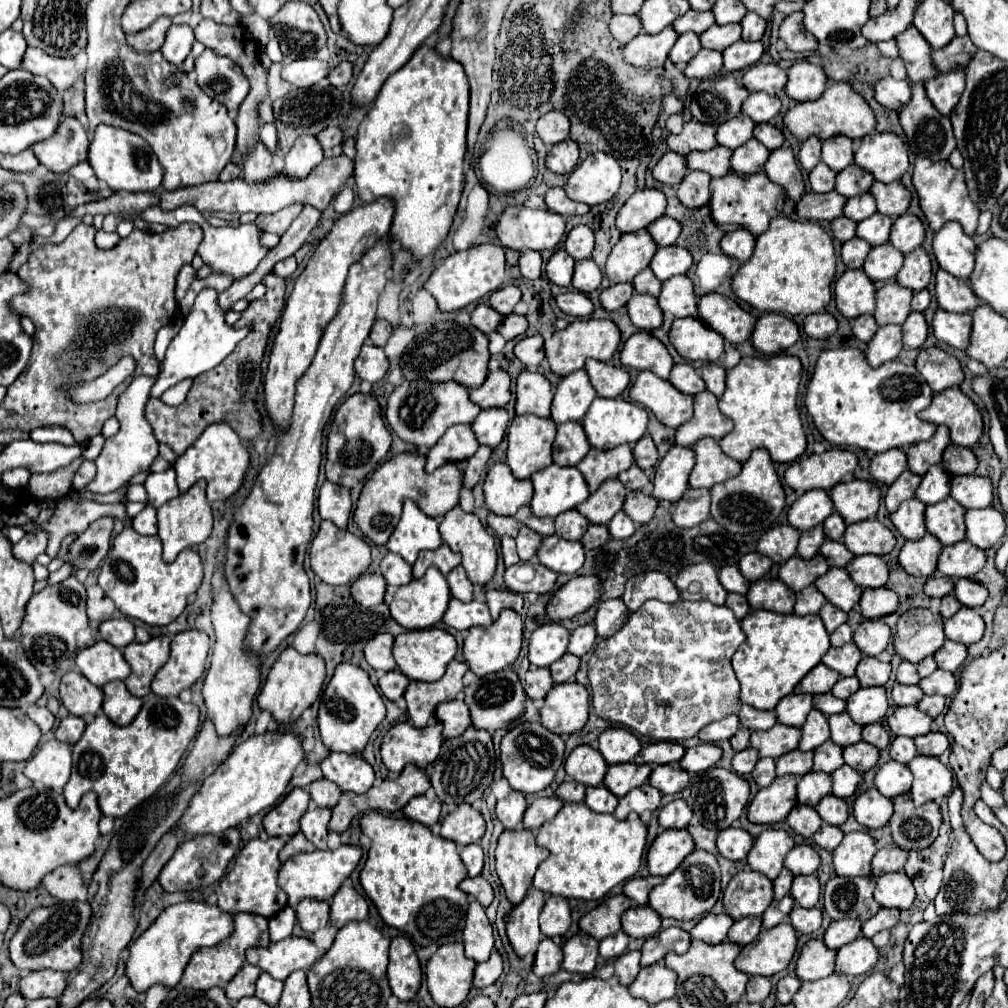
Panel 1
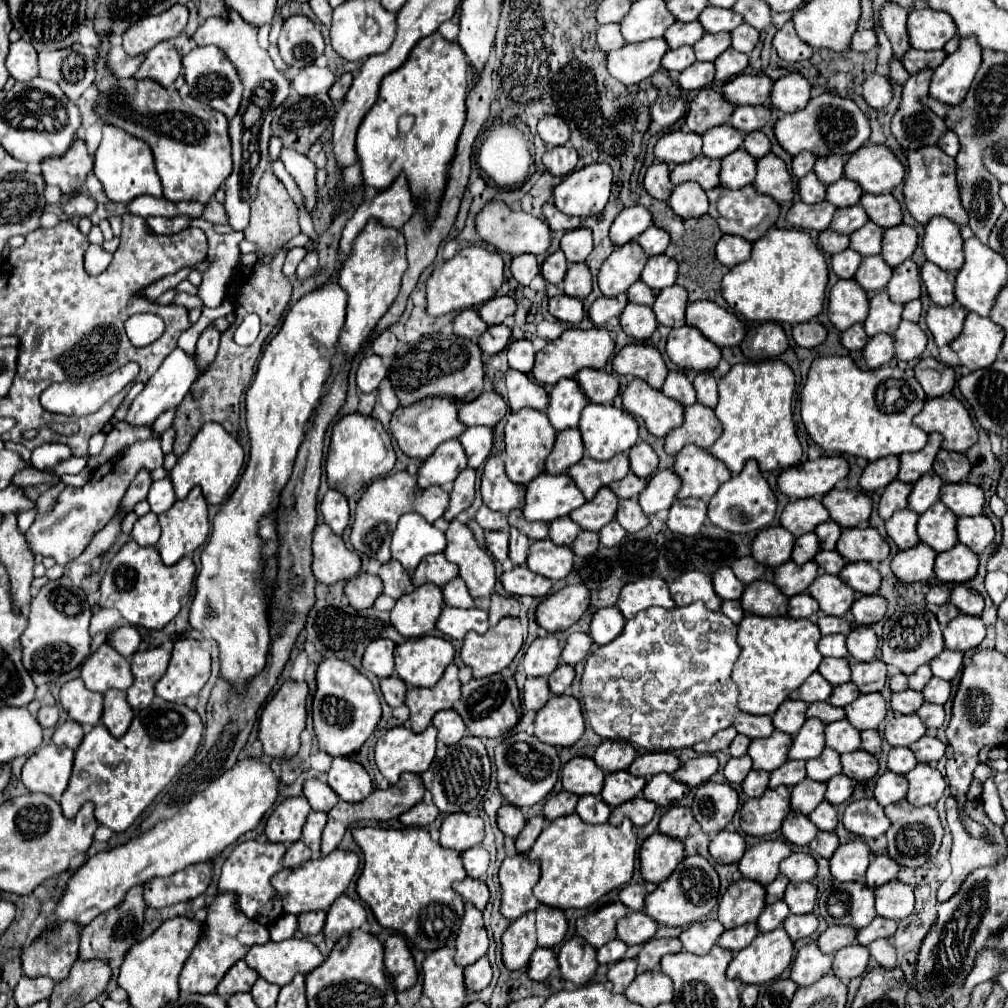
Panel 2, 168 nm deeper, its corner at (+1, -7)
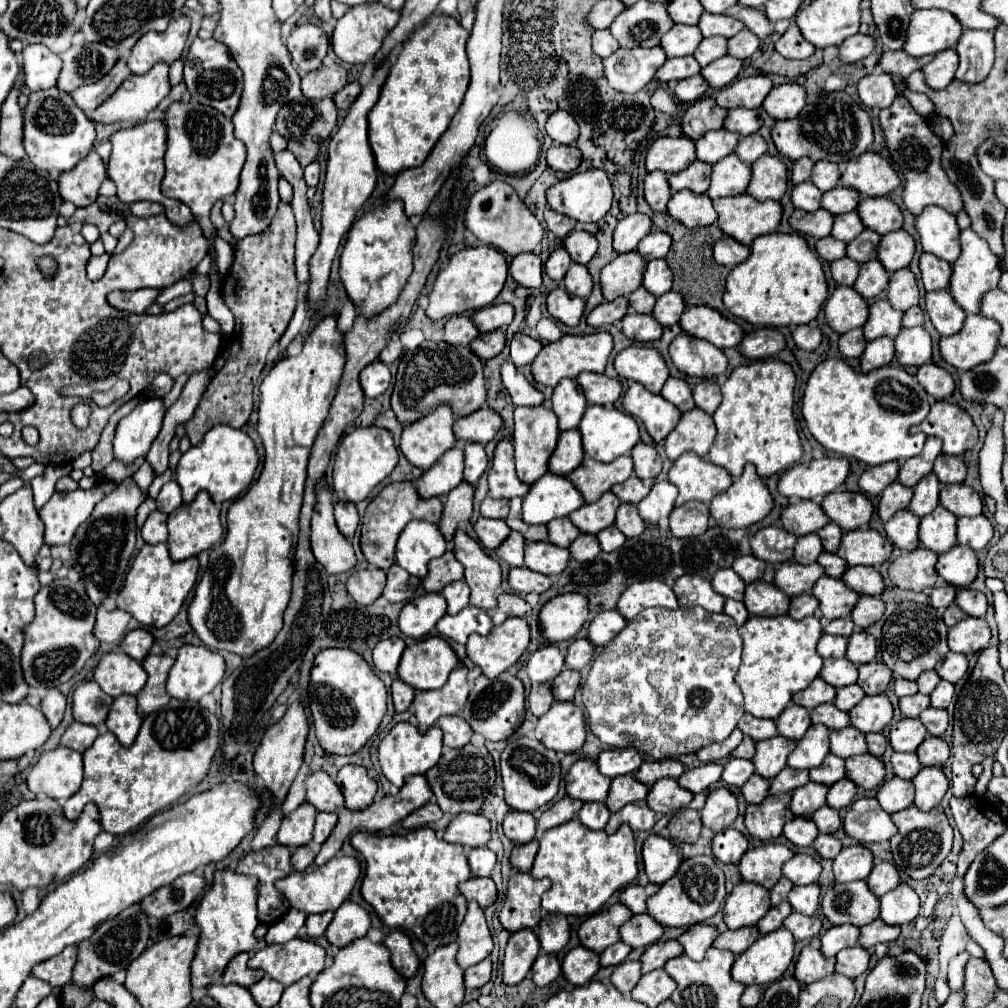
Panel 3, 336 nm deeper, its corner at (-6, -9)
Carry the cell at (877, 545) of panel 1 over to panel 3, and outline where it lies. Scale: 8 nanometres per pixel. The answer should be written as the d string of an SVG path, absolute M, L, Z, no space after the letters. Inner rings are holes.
M869 527L847 531L837 551L837 555L843 557L849 565L871 565L871 567L881 567L891 557L891 553L893 553L891 541Z

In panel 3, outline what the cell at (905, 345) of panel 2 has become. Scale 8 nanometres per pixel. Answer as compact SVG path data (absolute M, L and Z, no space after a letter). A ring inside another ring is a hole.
M925 327L901 329L895 337L895 359L903 367L919 367L931 359L931 337Z

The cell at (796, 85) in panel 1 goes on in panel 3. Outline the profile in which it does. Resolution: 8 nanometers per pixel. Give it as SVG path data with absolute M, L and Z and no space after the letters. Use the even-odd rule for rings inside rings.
M799 83L773 87L763 101L763 109L775 119L793 119L807 105L807 93Z

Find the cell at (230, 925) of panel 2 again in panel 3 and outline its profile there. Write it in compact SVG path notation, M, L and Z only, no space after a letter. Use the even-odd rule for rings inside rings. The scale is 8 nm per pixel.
M217 871L213 887L203 895L195 921L201 927L199 945L191 963L191 985L205 989L213 983L221 983L221 975L229 961L239 953L253 953L259 945L255 937L257 921L257 881L255 877L239 875L235 871Z

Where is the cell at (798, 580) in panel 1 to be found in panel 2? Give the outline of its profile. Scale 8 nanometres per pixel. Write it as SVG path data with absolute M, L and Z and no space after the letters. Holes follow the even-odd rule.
M786 561L774 569L774 585L786 597L794 597L798 593L804 593L806 587L816 579L816 575L818 567L814 561L808 561L806 565L796 565L794 561Z

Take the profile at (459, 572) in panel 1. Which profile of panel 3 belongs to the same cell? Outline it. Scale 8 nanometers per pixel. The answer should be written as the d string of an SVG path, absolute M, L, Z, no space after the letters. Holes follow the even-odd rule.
M463 579L453 581L441 593L447 599L447 613L449 615L455 615L455 613L459 613L461 609L465 609L469 605L469 585Z

